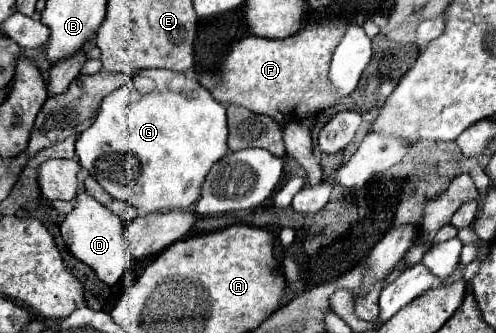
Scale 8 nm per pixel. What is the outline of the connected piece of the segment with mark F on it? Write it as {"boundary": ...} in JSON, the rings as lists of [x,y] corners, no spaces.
{"boundary":[[[330,18],[306,24],[290,38],[272,40],[250,34],[232,44],[218,72],[200,72],[198,82],[206,86],[218,102],[238,104],[256,114],[270,116],[280,126],[294,120],[308,120],[336,102],[334,88],[330,88],[328,68],[330,56],[348,26],[350,24],[342,18]]]}

